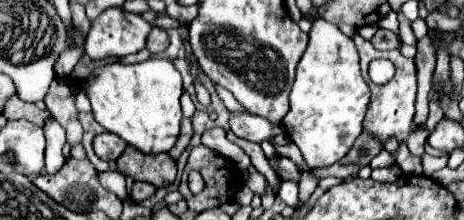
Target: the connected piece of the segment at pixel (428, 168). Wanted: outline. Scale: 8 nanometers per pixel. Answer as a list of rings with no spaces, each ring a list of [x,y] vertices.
[[[423,155],[421,161],[423,161],[423,175],[427,175],[427,177],[431,177],[435,171],[447,167],[447,155],[441,155],[441,157]]]

